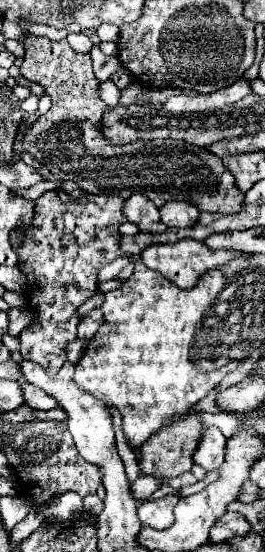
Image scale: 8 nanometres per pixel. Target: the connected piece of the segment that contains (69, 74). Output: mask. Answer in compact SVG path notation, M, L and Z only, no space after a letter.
M26 35L20 41L26 51L24 63L20 65L20 73L30 81L40 83L52 99L50 111L46 115L40 115L34 123L28 125L22 145L30 155L34 155L42 165L46 165L52 175L56 175L62 181L74 181L86 193L114 193L120 195L122 199L140 193L152 199L156 207L162 207L166 201L186 201L196 205L200 211L208 213L234 215L242 211L244 193L238 191L236 179L232 179L232 173L222 165L222 159L208 153L204 147L188 145L184 141L134 141L130 145L114 147L102 139L96 125L102 119L100 115L110 107L98 97L100 81L96 79L92 59L88 53L76 53L66 39L50 41L46 37Z

